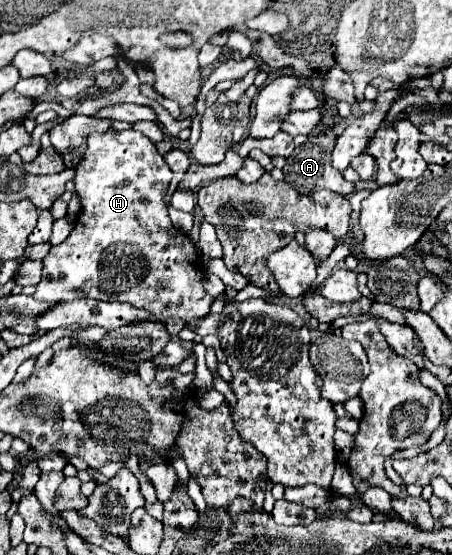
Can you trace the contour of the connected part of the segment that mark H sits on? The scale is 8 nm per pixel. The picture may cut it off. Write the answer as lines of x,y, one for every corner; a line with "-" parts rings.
133,128
129,130
107,130
107,132
95,132
89,136
89,146
87,146
87,152
85,152
85,158
83,162
75,168
75,190
77,194
81,196
81,212
77,216
77,222
75,222
75,228
71,230
71,234
67,236
67,240
63,240
61,244
53,246
51,252
43,258
43,274
41,274
41,282
35,286
35,292
33,292
33,298
35,300
43,300
43,302
59,302
59,300
71,300
71,298
95,298
95,300
101,300
101,302
127,302
135,308
143,308
151,314
157,314
161,318
181,318
181,320
191,320
191,318
203,318
211,304
213,304
213,298
203,290
203,268
199,264
199,252
195,248
195,244
191,242
191,238
179,230
175,230
169,214
167,214
167,204
165,204
165,194
167,194
167,188
169,188
169,182
171,182
171,168
167,166
167,162
163,160
163,156
157,152
155,144
143,134
143,132
137,132

